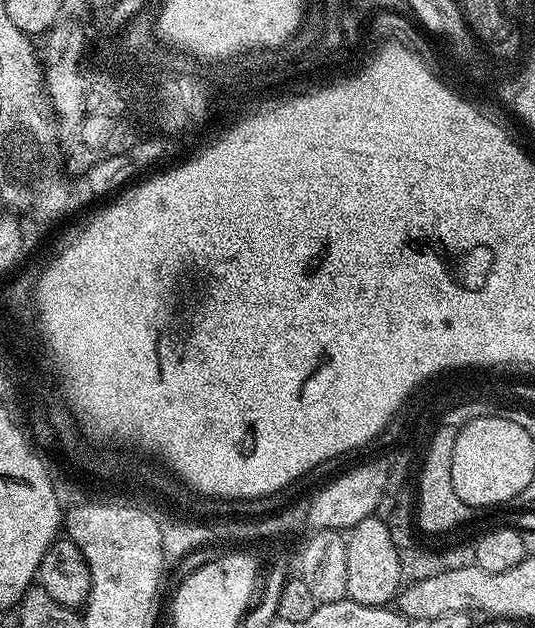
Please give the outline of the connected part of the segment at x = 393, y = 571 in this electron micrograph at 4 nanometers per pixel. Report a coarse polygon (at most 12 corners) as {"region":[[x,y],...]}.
{"region":[[390,524],[349,529],[347,597],[389,605],[404,587]]}

